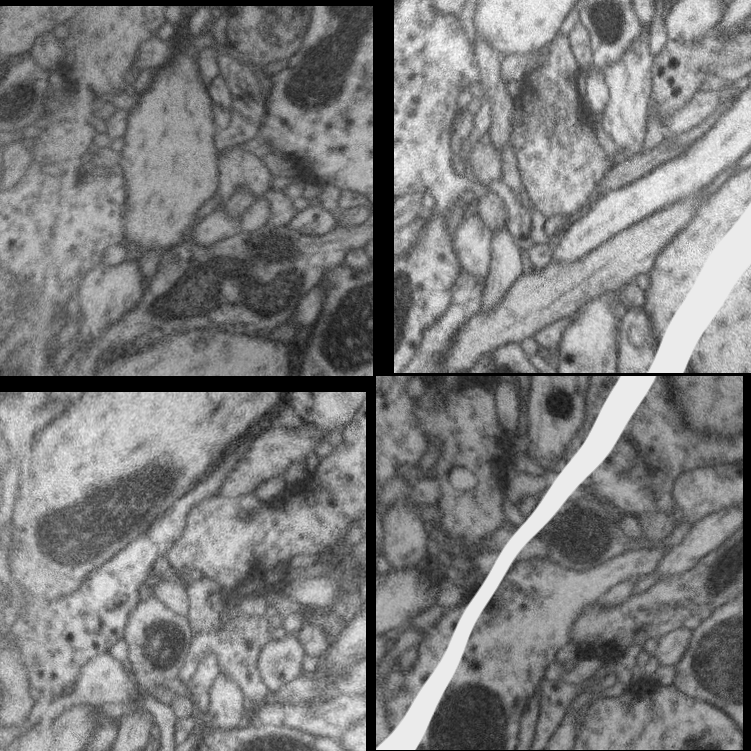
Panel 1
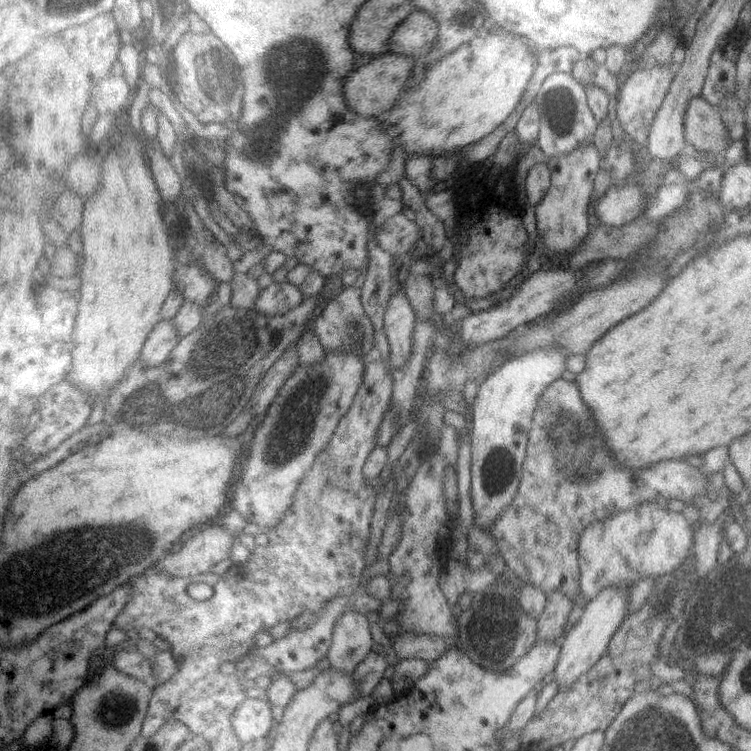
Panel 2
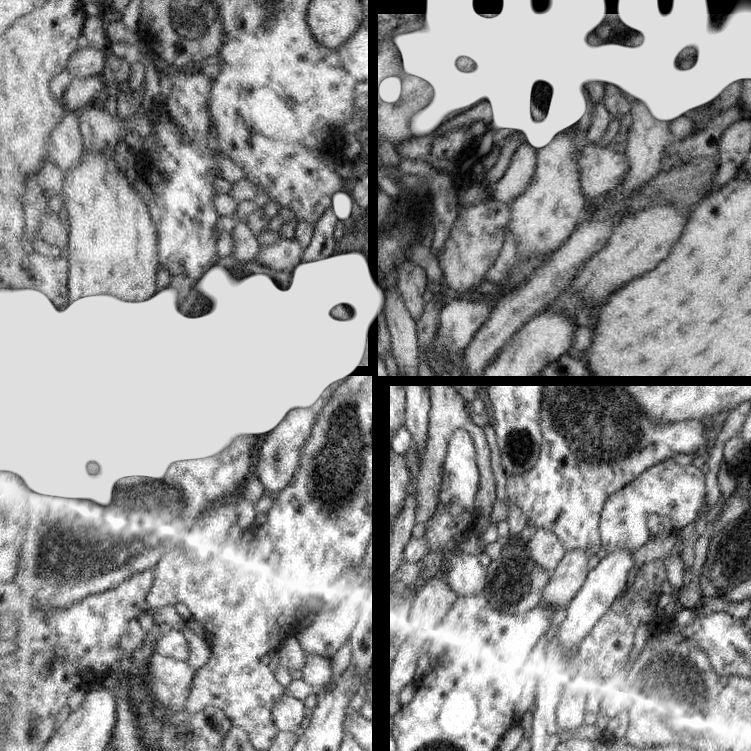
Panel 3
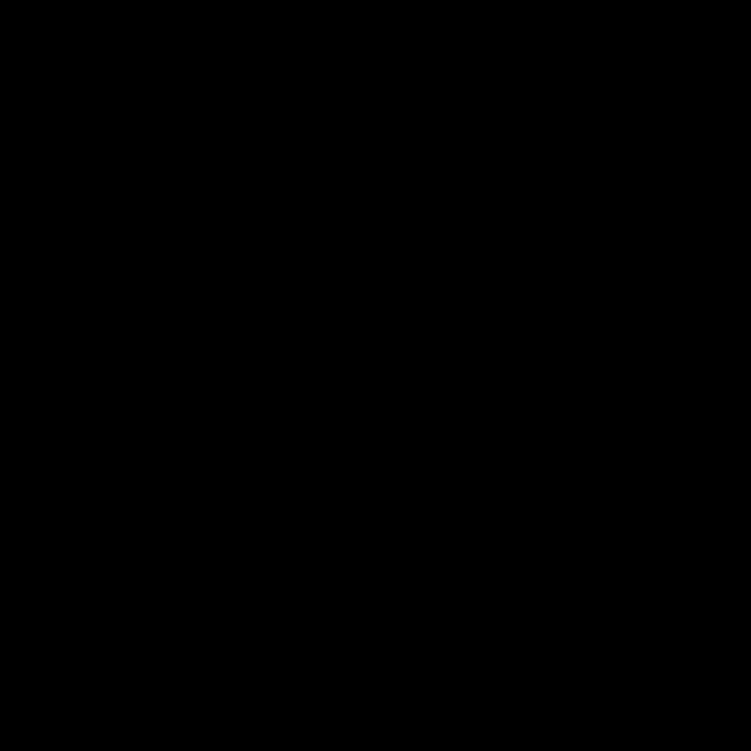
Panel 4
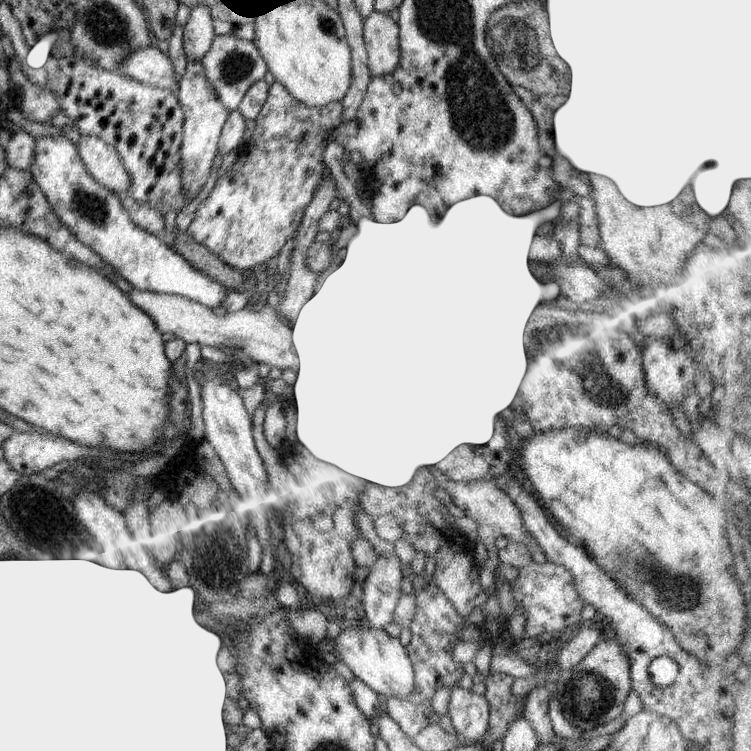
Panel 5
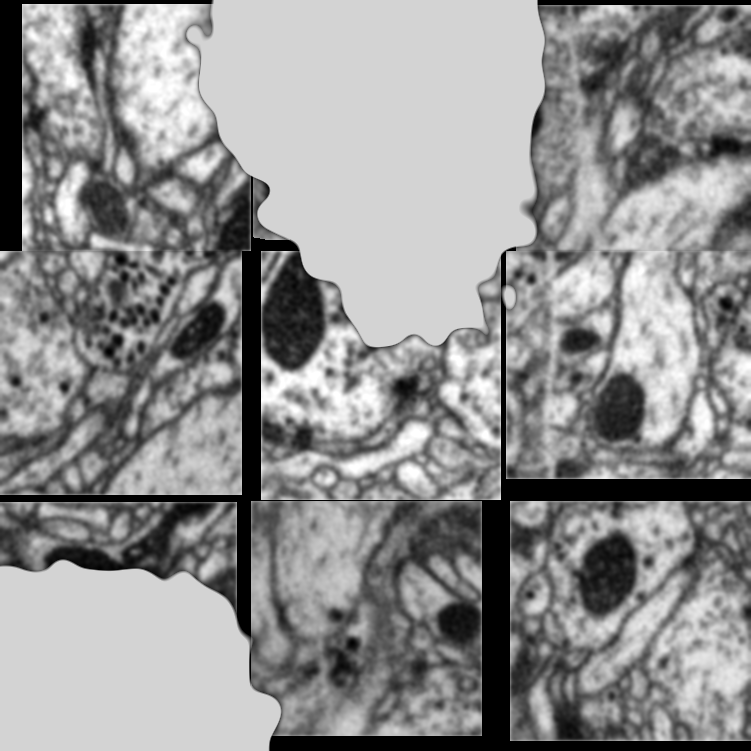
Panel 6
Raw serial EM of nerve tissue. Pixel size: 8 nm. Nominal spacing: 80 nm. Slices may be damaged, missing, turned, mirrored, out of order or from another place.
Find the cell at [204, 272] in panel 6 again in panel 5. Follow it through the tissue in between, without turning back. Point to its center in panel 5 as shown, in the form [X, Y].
[96, 158]

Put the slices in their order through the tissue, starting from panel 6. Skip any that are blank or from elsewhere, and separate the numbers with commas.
6, 5, 1, 2, 3

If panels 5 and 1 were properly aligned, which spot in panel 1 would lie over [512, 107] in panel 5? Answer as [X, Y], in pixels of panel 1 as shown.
[283, 79]

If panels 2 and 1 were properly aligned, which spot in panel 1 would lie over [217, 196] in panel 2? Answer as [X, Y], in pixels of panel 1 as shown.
[266, 127]

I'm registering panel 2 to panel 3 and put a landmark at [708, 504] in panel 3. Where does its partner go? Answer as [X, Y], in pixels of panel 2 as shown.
[690, 551]

